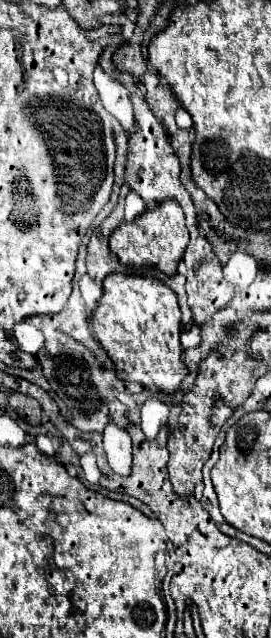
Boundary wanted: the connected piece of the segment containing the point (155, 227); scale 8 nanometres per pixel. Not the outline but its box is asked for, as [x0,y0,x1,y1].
[110,200,188,276]

